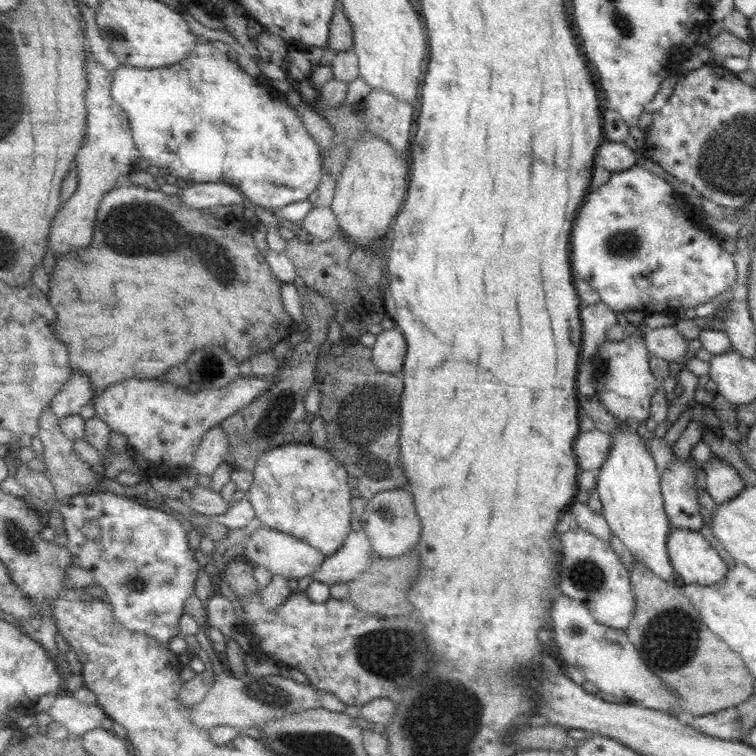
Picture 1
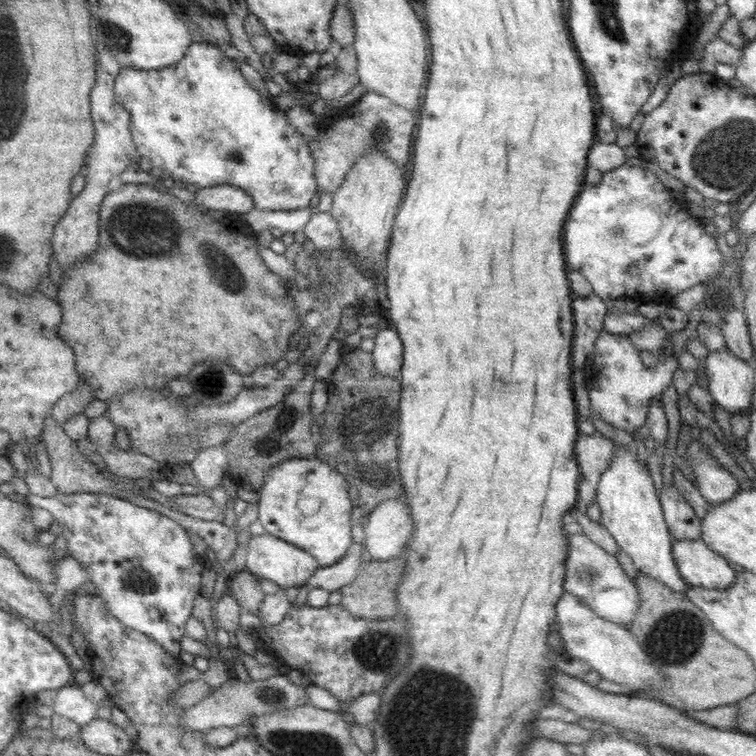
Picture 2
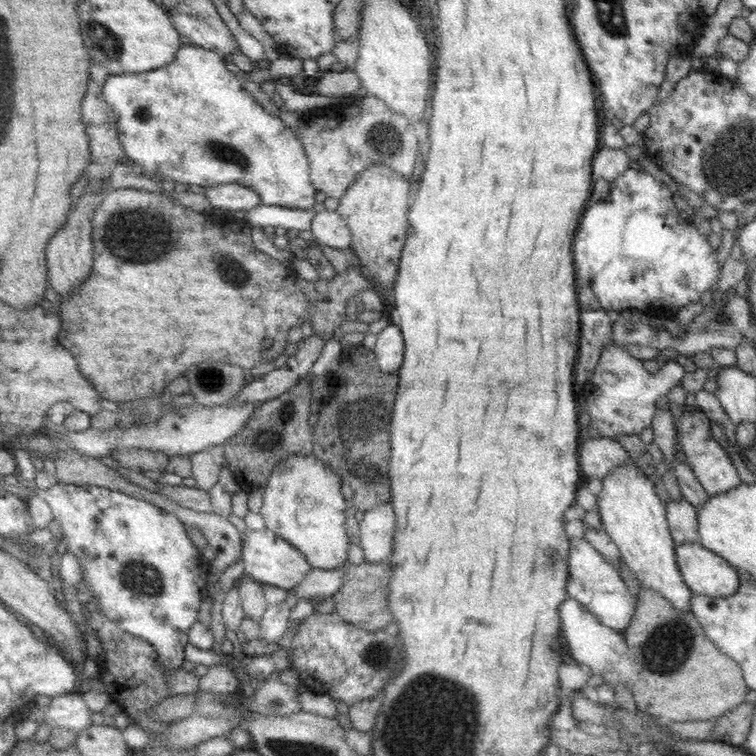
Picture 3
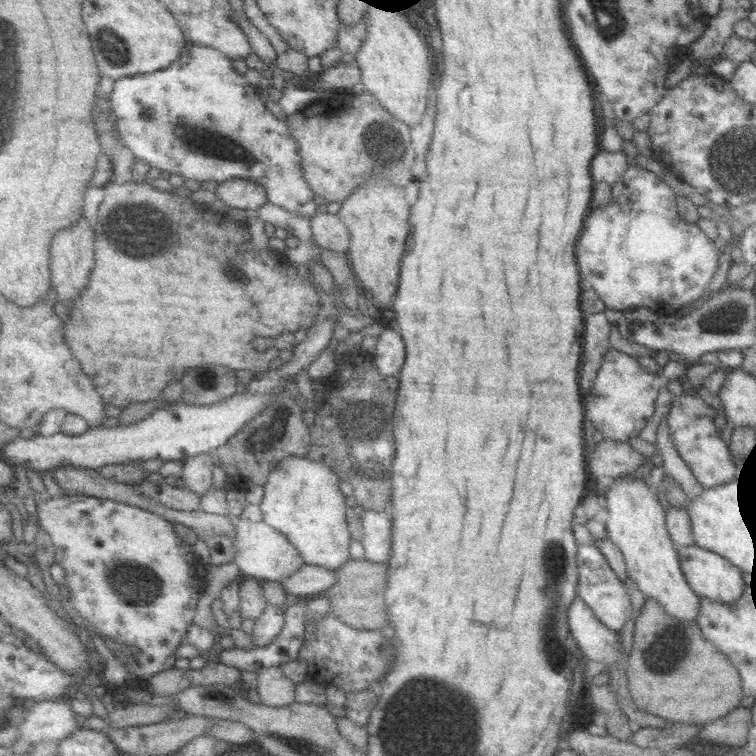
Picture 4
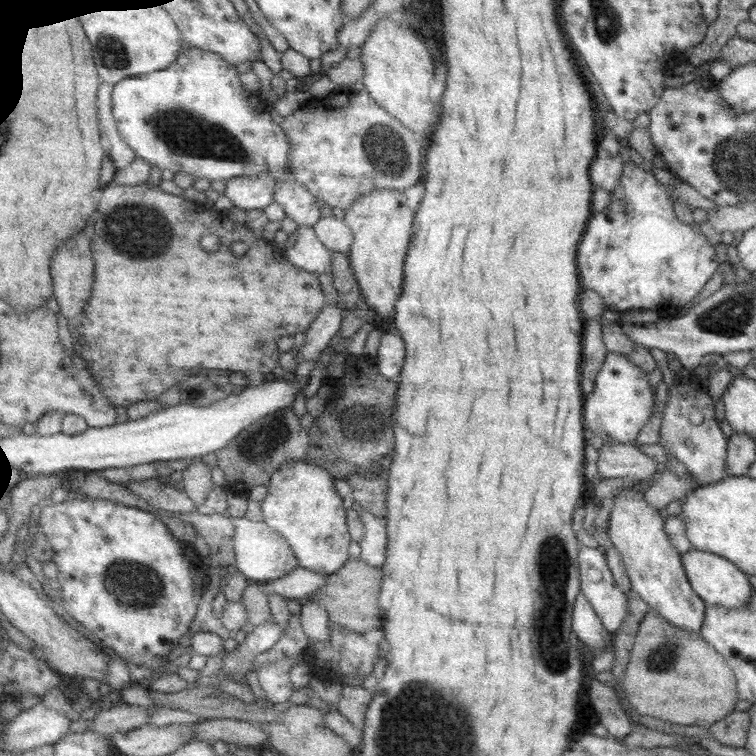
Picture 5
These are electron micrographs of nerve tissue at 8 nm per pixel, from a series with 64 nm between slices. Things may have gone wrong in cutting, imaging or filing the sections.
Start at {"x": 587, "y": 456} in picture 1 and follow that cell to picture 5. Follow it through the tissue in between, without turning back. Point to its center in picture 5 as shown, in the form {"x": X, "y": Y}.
{"x": 614, "y": 460}

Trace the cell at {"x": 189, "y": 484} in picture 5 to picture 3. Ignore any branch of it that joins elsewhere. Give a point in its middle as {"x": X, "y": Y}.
{"x": 207, "y": 466}

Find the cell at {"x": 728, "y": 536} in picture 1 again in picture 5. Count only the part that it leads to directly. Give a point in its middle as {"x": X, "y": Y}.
{"x": 747, "y": 522}

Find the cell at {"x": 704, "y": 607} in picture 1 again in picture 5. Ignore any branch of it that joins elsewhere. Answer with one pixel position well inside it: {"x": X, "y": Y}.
{"x": 753, "y": 641}

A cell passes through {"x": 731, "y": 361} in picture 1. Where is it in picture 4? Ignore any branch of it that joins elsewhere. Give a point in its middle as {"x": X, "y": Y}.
{"x": 742, "y": 404}

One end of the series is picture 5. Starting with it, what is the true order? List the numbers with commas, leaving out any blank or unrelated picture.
5, 4, 3, 2, 1

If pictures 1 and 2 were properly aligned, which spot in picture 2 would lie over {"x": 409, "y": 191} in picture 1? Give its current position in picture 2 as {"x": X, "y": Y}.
{"x": 406, "y": 189}

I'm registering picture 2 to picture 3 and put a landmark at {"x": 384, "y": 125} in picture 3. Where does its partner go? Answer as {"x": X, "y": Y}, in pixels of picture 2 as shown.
{"x": 381, "y": 124}

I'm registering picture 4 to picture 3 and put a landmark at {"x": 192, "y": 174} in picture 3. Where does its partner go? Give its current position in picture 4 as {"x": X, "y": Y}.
{"x": 195, "y": 171}

